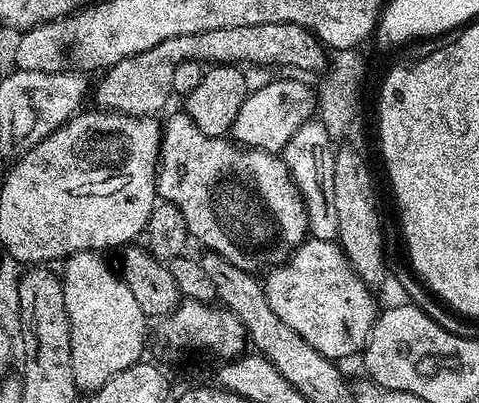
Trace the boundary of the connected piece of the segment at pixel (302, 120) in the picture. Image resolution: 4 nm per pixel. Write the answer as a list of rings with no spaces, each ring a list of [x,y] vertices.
[[[271,78],[260,89],[248,91],[245,102],[241,102],[241,110],[237,110],[230,135],[235,143],[242,144],[244,148],[260,148],[279,154],[289,138],[293,138],[300,126],[308,123],[316,112],[316,89],[311,84],[309,86],[299,80]]]

